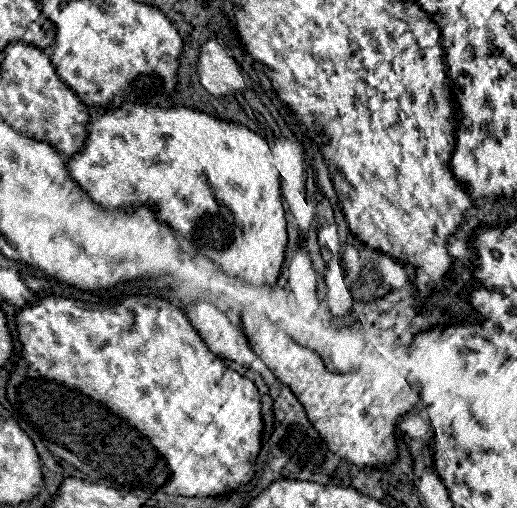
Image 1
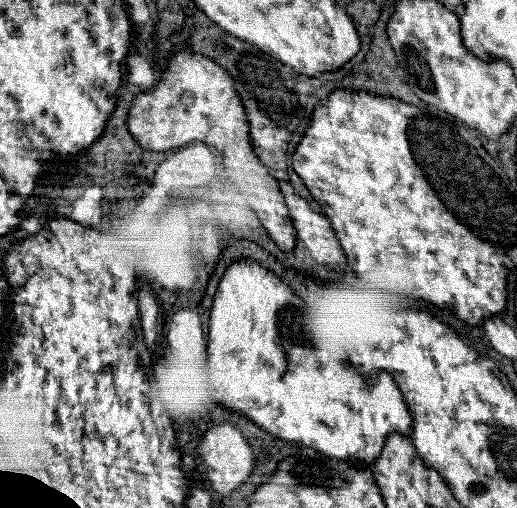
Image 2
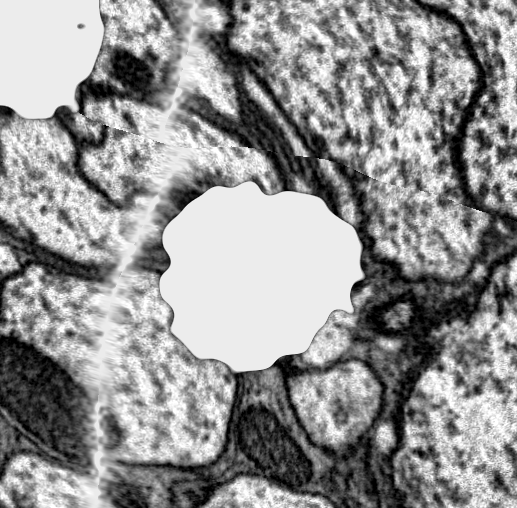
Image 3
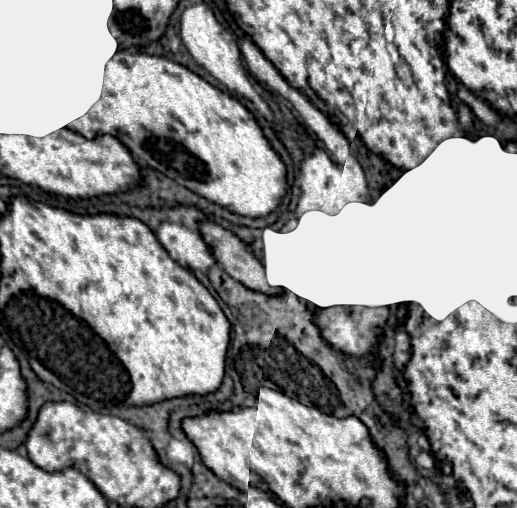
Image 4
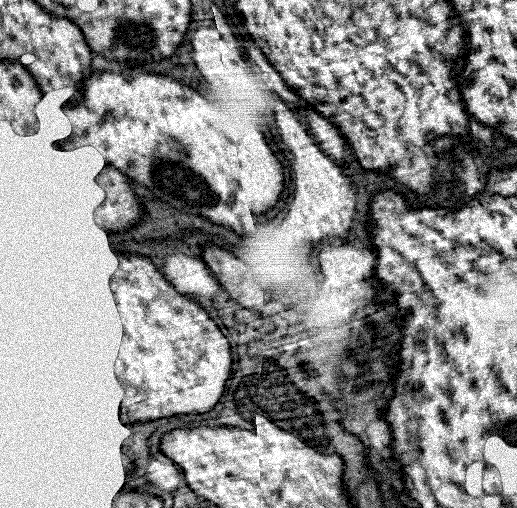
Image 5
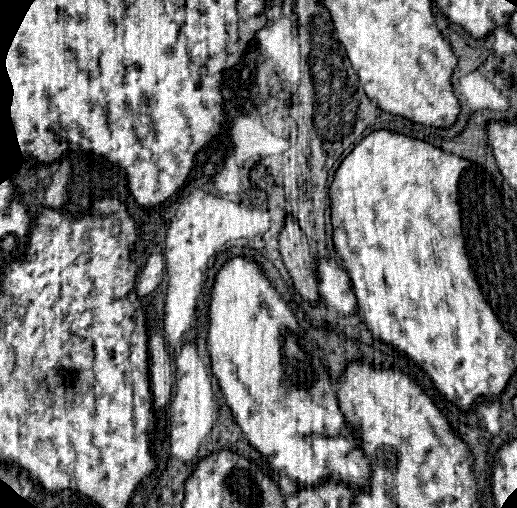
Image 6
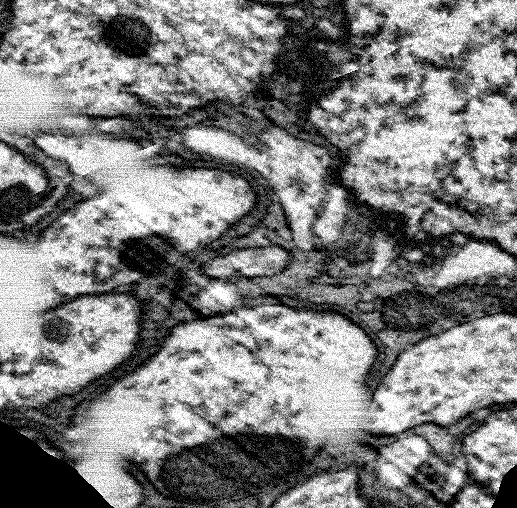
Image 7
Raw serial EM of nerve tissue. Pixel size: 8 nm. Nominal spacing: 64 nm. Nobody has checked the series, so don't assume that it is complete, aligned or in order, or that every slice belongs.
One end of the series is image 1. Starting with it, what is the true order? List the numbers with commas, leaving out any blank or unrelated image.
1, 2, 3, 4, 5, 6, 7

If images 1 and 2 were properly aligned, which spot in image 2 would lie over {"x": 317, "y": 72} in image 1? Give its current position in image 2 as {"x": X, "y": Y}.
{"x": 118, "y": 419}

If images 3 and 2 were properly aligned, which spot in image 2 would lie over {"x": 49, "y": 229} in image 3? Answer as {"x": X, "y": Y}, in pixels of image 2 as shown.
{"x": 459, "y": 369}

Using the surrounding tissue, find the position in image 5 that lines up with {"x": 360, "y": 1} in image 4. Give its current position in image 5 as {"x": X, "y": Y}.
{"x": 375, "y": 18}

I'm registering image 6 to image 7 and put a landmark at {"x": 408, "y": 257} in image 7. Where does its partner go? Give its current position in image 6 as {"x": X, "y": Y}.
{"x": 283, "y": 119}

